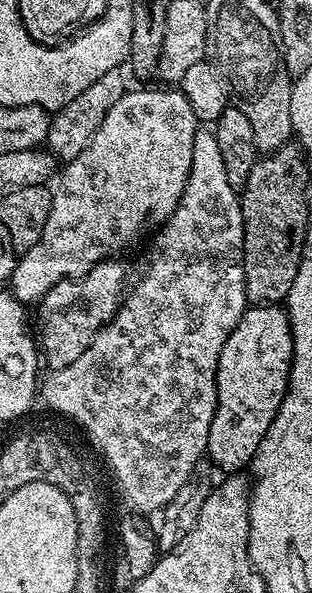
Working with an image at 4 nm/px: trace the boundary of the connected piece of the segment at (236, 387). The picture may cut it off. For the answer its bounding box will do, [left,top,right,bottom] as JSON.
[206,305,293,473]

